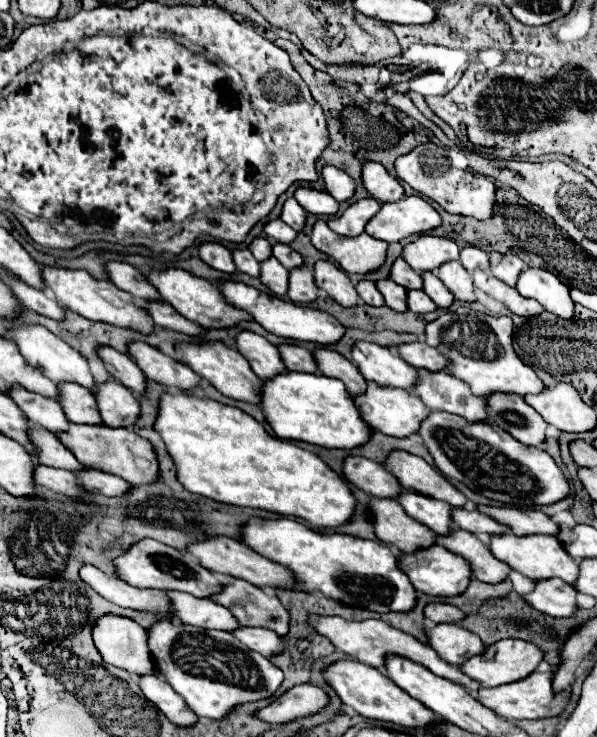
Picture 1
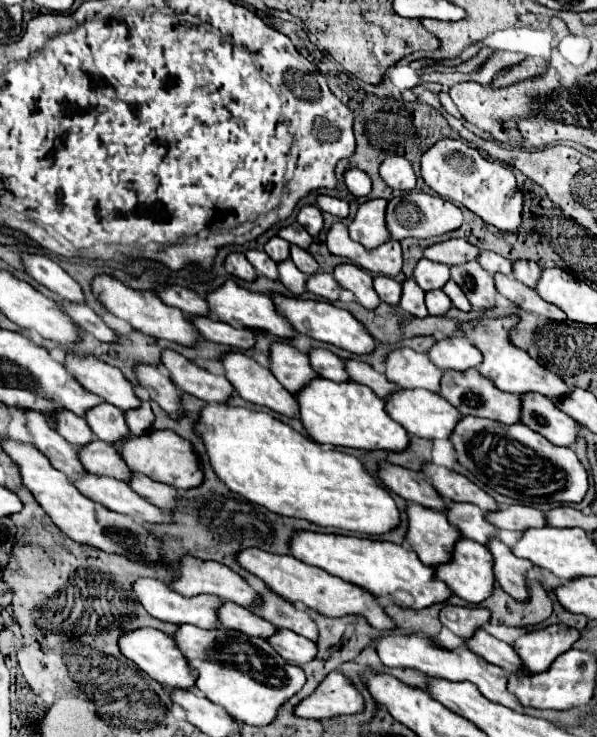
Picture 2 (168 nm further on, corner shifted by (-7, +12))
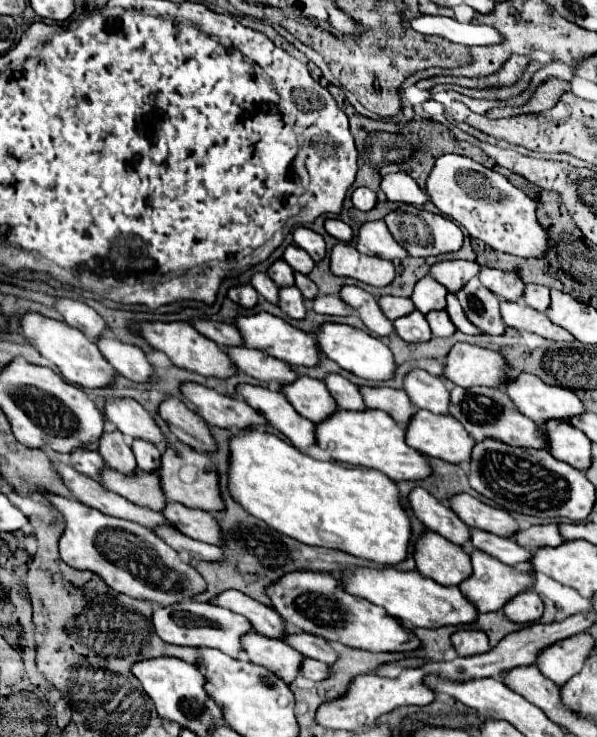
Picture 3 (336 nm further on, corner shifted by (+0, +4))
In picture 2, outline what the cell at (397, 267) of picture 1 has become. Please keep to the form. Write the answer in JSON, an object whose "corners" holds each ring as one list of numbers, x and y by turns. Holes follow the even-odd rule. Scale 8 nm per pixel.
{"corners":[[423,258,423,260,419,260,413,276,415,276,415,282,421,286,421,290,425,290,425,292,439,290,449,280,449,268,445,264,435,264,435,262]]}

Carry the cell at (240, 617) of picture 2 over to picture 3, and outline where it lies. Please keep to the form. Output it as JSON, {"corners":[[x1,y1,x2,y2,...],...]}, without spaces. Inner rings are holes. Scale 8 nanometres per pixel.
{"corners":[[246,632,240,640,244,652,254,664,270,668,286,684,290,684,298,676,302,654,292,650,284,640,272,640,258,632]]}

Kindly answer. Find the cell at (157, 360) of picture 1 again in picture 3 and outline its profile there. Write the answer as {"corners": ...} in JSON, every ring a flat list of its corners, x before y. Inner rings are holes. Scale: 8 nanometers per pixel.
{"corners":[[196,382,180,384,180,392,184,392,184,400,192,404,194,412,198,412,208,424,220,428,250,428,254,424,266,424,254,408,234,396,220,394]]}

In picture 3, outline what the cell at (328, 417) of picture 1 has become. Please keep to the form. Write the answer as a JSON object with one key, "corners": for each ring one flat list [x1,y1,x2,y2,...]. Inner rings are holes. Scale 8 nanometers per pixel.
{"corners":[[338,408,332,416,320,420,320,424,314,424,314,426,316,426,314,428,316,444,322,450,330,452,330,458,334,462,374,468,388,474,394,482,420,480,430,474,430,464,426,462,426,458,404,442,404,428,396,424,382,410,366,408,364,412,348,412]]}

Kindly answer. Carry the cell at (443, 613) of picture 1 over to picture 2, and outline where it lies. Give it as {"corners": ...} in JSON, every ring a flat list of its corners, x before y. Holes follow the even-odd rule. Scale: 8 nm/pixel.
{"corners":[[445,606,441,610,441,624,447,626,461,640,469,640,481,626,485,626,491,618,487,608,461,608,461,606]]}

